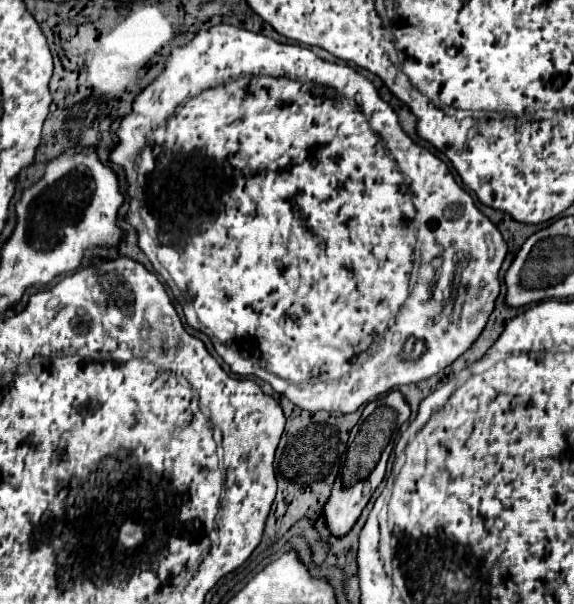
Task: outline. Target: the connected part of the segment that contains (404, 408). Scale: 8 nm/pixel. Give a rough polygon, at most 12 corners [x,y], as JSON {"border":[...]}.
{"border":[[399,390],[385,396],[385,404],[397,410],[403,422],[411,416],[411,406]]}

